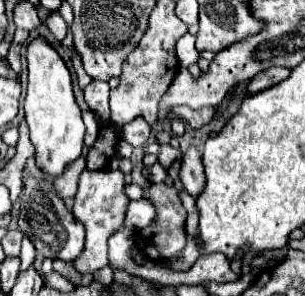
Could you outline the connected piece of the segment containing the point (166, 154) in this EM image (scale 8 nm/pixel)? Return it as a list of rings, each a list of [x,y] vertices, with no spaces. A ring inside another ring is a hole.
[[[159,143],[160,145],[160,153],[158,155],[158,161],[165,167],[168,172],[170,164],[177,158],[180,149],[175,148],[171,145],[164,145]]]

